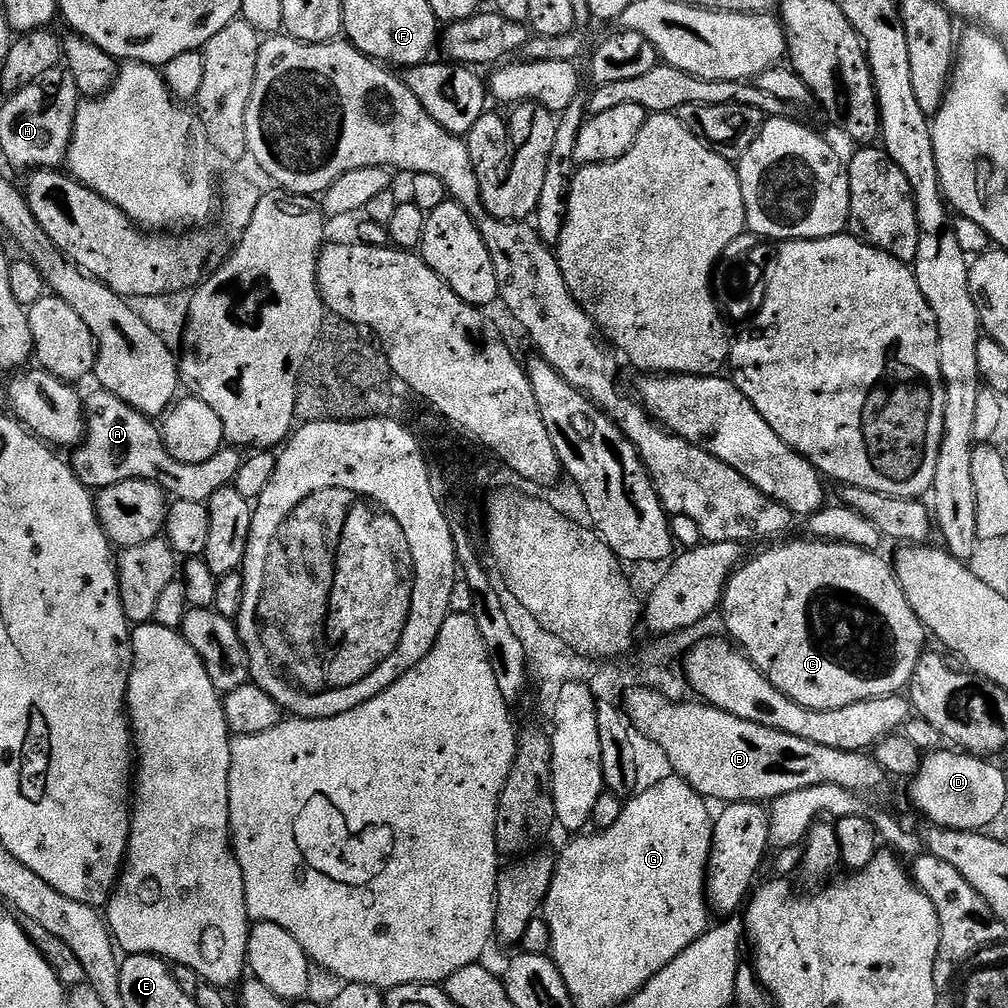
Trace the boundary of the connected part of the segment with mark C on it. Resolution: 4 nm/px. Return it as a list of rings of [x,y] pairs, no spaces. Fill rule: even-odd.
[[[803,538],[804,540],[788,540],[785,539],[783,542],[773,543],[771,546],[773,548],[768,548],[765,552],[760,552],[756,557],[751,560],[751,558],[745,559],[741,563],[740,567],[732,573],[730,579],[728,579],[728,585],[724,588],[724,598],[722,601],[722,619],[723,627],[726,629],[727,635],[731,637],[733,641],[742,649],[744,655],[751,660],[754,667],[756,667],[761,674],[765,676],[770,682],[774,684],[782,692],[782,694],[788,696],[793,701],[797,702],[798,705],[801,705],[807,709],[814,709],[815,711],[828,711],[832,709],[844,708],[844,706],[850,706],[850,704],[858,703],[860,701],[866,701],[872,698],[878,698],[882,696],[897,695],[901,693],[904,689],[907,689],[908,685],[912,683],[912,675],[914,670],[918,666],[920,661],[920,656],[926,650],[926,644],[924,644],[924,636],[926,637],[926,629],[922,621],[918,618],[918,614],[914,614],[914,610],[910,606],[910,602],[904,597],[904,591],[902,586],[896,581],[896,574],[891,563],[888,564],[886,561],[880,557],[880,554],[876,552],[867,552],[862,550],[858,546],[850,546],[849,544],[830,544],[826,540],[818,540],[815,538]]]

